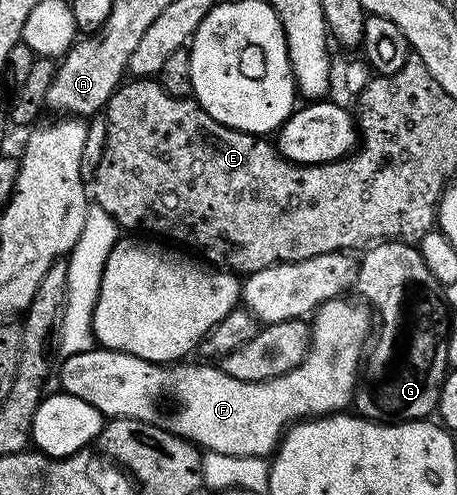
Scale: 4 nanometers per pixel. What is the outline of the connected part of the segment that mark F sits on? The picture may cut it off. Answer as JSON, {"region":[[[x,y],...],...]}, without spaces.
{"region":[[[343,296],[334,297],[311,314],[306,355],[296,367],[269,381],[234,379],[212,363],[157,363],[138,359],[138,355],[93,347],[59,362],[59,388],[70,395],[78,395],[78,399],[86,399],[86,403],[90,403],[90,407],[98,407],[98,411],[103,413],[105,418],[129,417],[153,423],[161,420],[160,401],[172,397],[176,406],[173,407],[168,421],[166,420],[166,425],[179,437],[185,437],[193,445],[210,453],[267,458],[275,454],[286,430],[293,423],[301,419],[327,417],[347,410],[353,404],[358,374],[362,369],[362,358],[370,341],[370,330],[374,321],[373,318],[372,321],[368,318],[370,309],[367,304],[359,300],[344,300]]]}

